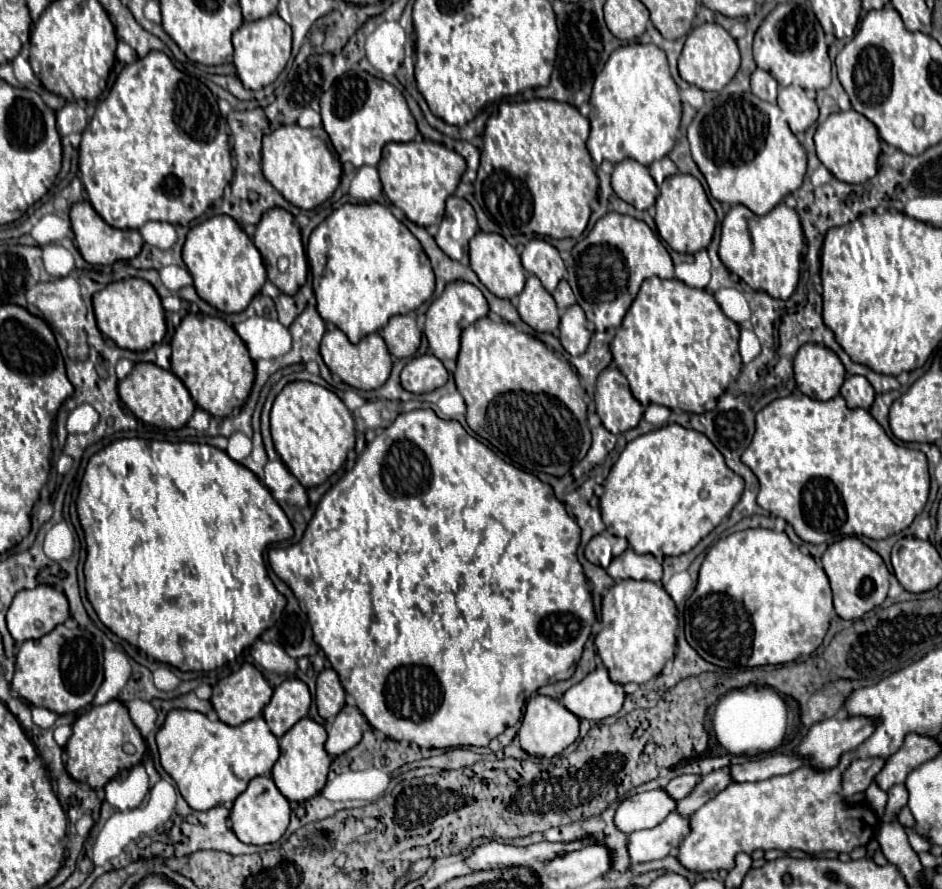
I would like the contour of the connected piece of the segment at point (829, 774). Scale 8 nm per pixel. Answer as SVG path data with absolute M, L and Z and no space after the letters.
M844 753L840 763L830 771L818 771L810 769L808 765L798 767L796 771L788 775L776 775L764 781L756 783L732 783L726 789L722 789L714 799L704 803L694 815L690 815L690 833L680 841L676 859L682 867L694 871L694 873L706 873L706 871L730 871L734 865L736 853L752 853L756 849L768 851L768 849L798 849L804 853L822 853L822 851L844 851L850 853L854 847L866 845L872 837L880 831L878 817L866 809L866 807L846 807L846 801L840 797L840 785L842 785L842 771L854 761L854 753Z

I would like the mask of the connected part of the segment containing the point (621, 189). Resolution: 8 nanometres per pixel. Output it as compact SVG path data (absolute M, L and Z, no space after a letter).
M624 159L614 165L612 189L620 199L634 205L636 209L648 209L658 197L658 187L648 173L648 167L638 161Z

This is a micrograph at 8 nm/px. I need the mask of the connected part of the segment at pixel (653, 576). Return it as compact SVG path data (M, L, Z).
M630 547L622 555L614 557L606 571L614 581L620 581L620 579L646 579L646 581L658 583L660 577L662 577L662 565L658 563L658 559L654 555L650 555L650 553L638 555Z

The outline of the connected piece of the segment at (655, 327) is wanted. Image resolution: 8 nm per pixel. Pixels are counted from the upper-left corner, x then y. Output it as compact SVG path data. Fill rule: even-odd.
M650 277L642 283L638 297L630 305L620 329L610 343L610 351L618 369L626 375L634 397L646 407L648 403L658 403L674 411L706 413L718 403L718 397L726 391L730 381L734 381L742 369L742 359L738 353L738 325L728 319L714 295L706 289L694 289L678 279Z

